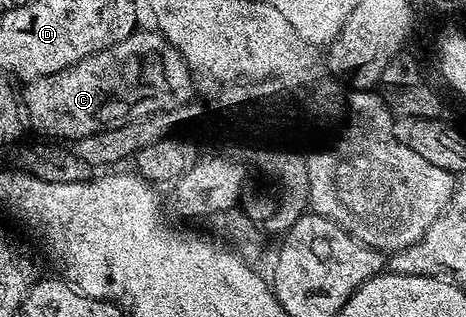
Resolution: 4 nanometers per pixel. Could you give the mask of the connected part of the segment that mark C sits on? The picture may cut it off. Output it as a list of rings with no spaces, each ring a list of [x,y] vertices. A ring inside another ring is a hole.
[[[135,29],[124,41],[100,53],[84,57],[84,61],[76,61],[76,65],[60,73],[29,80],[25,84],[26,92],[23,90],[20,95],[25,114],[28,116],[29,130],[31,127],[38,134],[35,136],[45,137],[50,141],[77,141],[94,135],[97,131],[105,131],[107,127],[119,127],[121,123],[130,123],[152,113],[171,111],[174,107],[182,107],[191,102],[195,98],[195,80],[190,68],[182,59],[182,54],[166,41],[161,31],[142,30]]]

